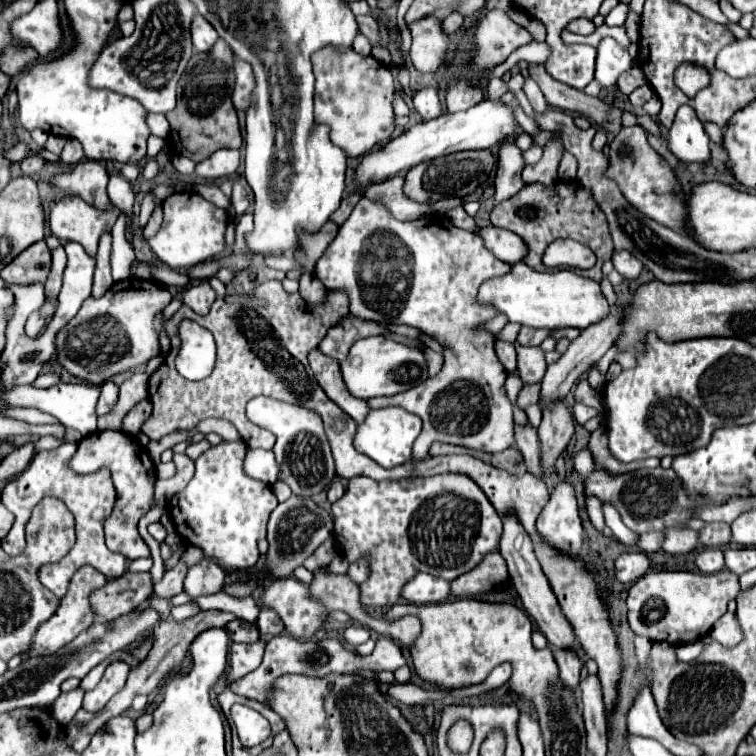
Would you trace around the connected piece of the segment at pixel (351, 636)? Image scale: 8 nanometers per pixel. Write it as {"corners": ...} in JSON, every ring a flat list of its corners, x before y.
{"corners":[[347,627,345,629,345,635,343,635,343,639,345,639,345,643,353,649,355,645,359,645,359,643,365,643,367,639,371,637,371,633,369,633,369,629,365,629,365,627]]}

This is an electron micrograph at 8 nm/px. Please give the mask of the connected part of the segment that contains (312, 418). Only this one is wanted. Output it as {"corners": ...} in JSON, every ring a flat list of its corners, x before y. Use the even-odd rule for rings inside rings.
{"corners":[[257,397,249,401,247,415,253,423,269,429,277,437,273,453,279,465,279,479,287,483,295,495,311,497,311,495,321,493,333,483,335,465,333,465,329,441,325,437,323,421,319,413,307,407,301,407,301,405,283,403,283,401,275,401,269,397]]}

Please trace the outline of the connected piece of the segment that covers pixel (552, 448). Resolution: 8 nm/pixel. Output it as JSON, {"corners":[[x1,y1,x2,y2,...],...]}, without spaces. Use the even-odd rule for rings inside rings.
{"corners":[[557,403,553,411,543,413,543,421,539,425,539,445,541,445,541,467,549,471,557,457,567,449,573,433,575,423,571,413,563,403]]}

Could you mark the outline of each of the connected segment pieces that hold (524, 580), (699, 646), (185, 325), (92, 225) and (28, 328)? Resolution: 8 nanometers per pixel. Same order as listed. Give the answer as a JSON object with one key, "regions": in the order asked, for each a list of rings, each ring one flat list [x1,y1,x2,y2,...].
{"regions":[[[503,517,503,537,501,537,499,553,507,561,509,575,511,575,513,585,515,585,515,589,517,589,521,601,523,601,523,609,537,621,539,629,543,631,543,635,549,641,549,645,551,647,575,647,577,653,585,659,583,649,579,649,575,645,573,629,571,629,569,621,565,619,559,603,557,603,557,597,553,595,553,591,549,587,549,581,545,579,545,573,541,571,541,565,537,563,537,557,533,555,533,545,531,545,531,539,529,539,527,531,521,525,517,525,517,521,513,517]],[[699,641,699,643,685,643,685,645,675,647,677,659,679,659,679,661,685,661,685,663,697,659,697,655,701,655,701,651,703,651,703,643,701,643,701,641]],[[183,319,179,323,181,347,175,357,177,371,191,381,205,379,215,367,215,339,209,329]],[[59,199,51,205,49,227,57,239,81,243,87,255,95,257,101,235,111,233,119,215,121,209,115,205,103,211,83,199]],[[39,311,31,313,31,317,27,319,27,325,25,325,25,333,27,333,27,337,37,337,37,333,41,331,43,325,45,325,45,319,41,319]]]}

